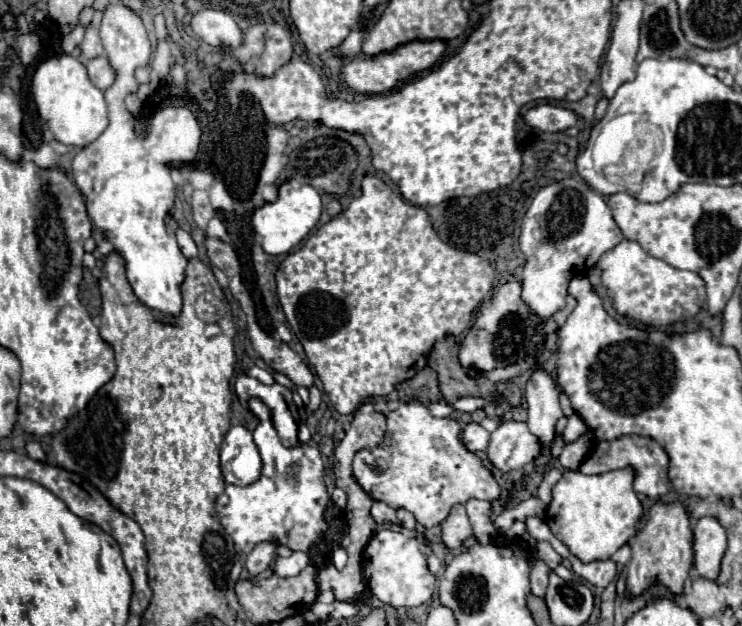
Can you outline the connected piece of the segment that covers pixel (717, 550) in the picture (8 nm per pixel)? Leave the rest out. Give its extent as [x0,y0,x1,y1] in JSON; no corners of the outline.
[692,516,726,580]

